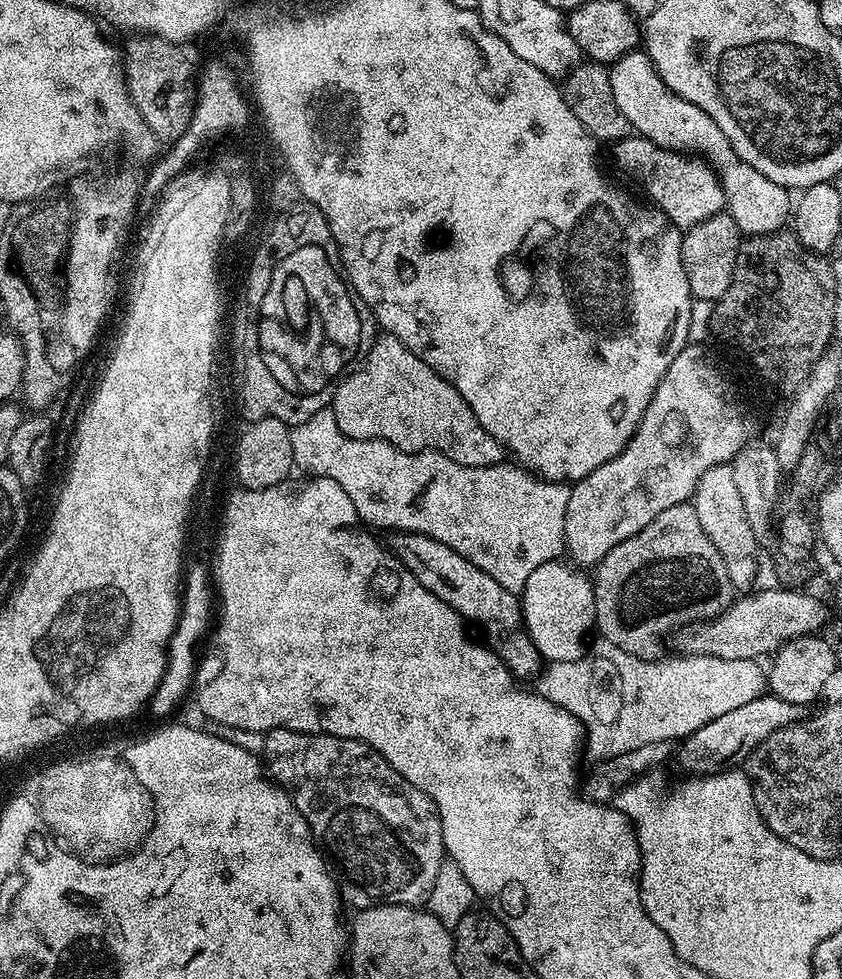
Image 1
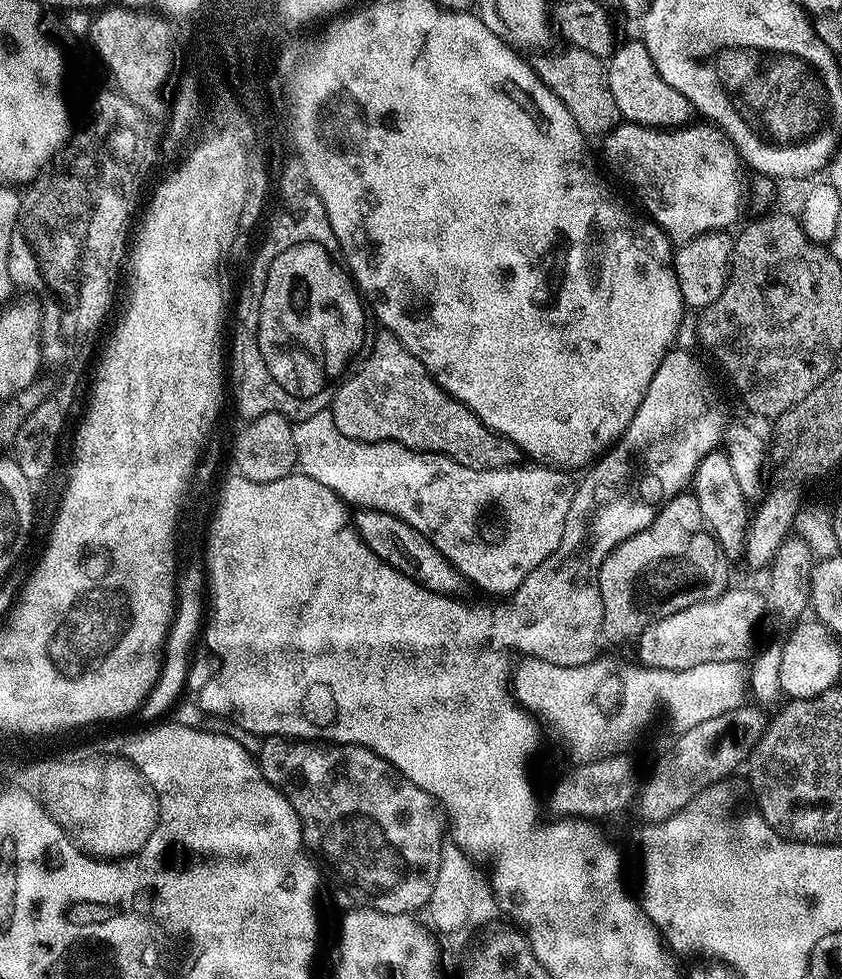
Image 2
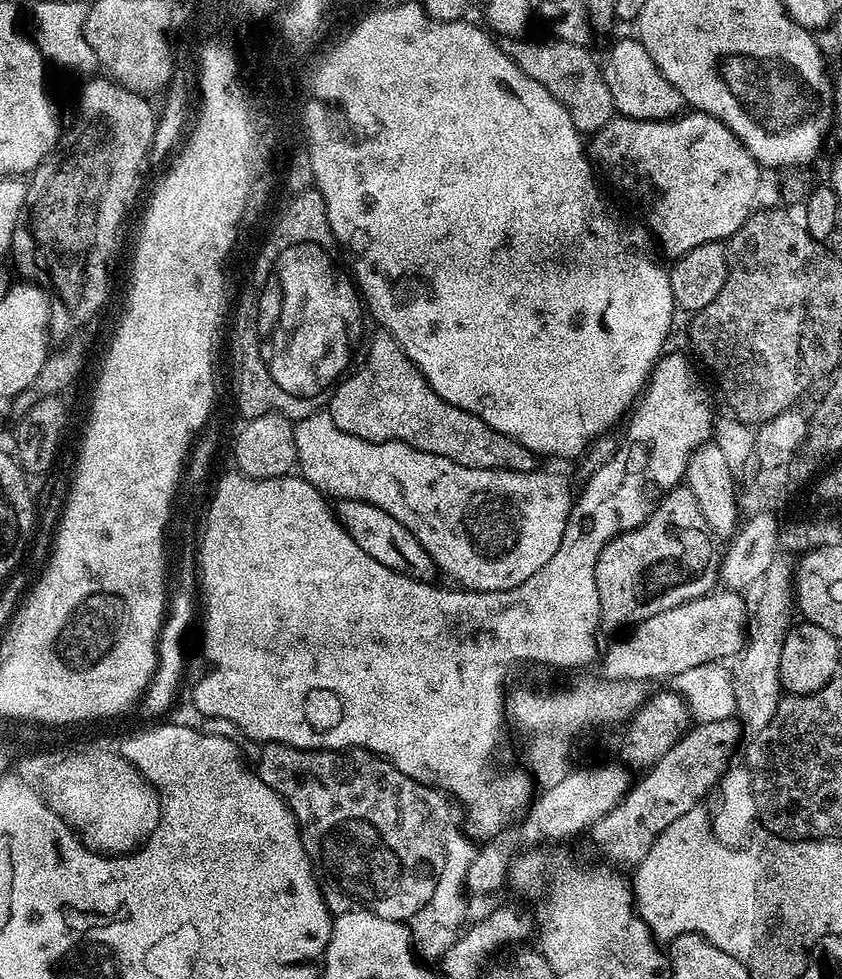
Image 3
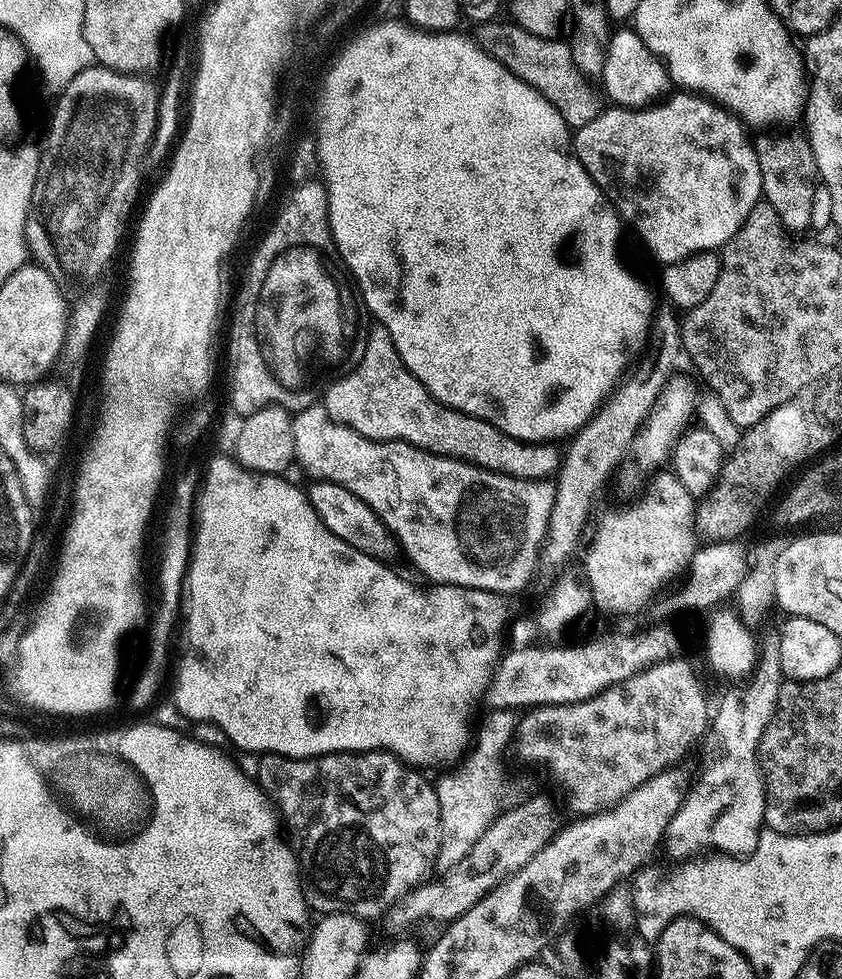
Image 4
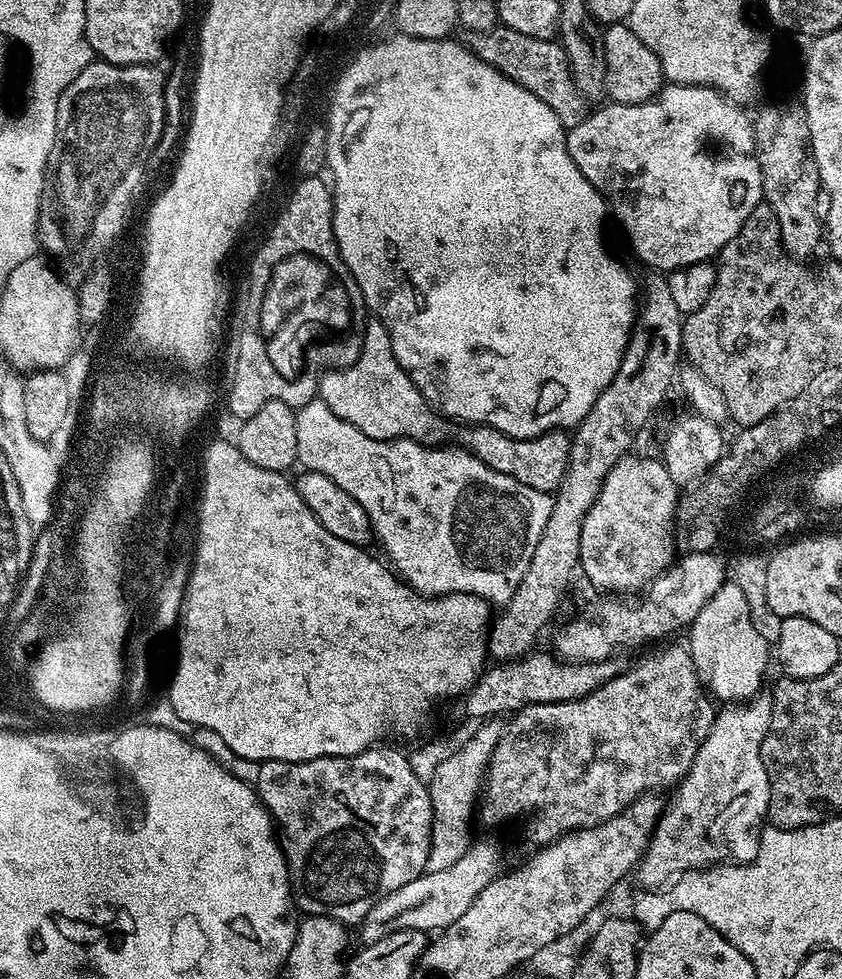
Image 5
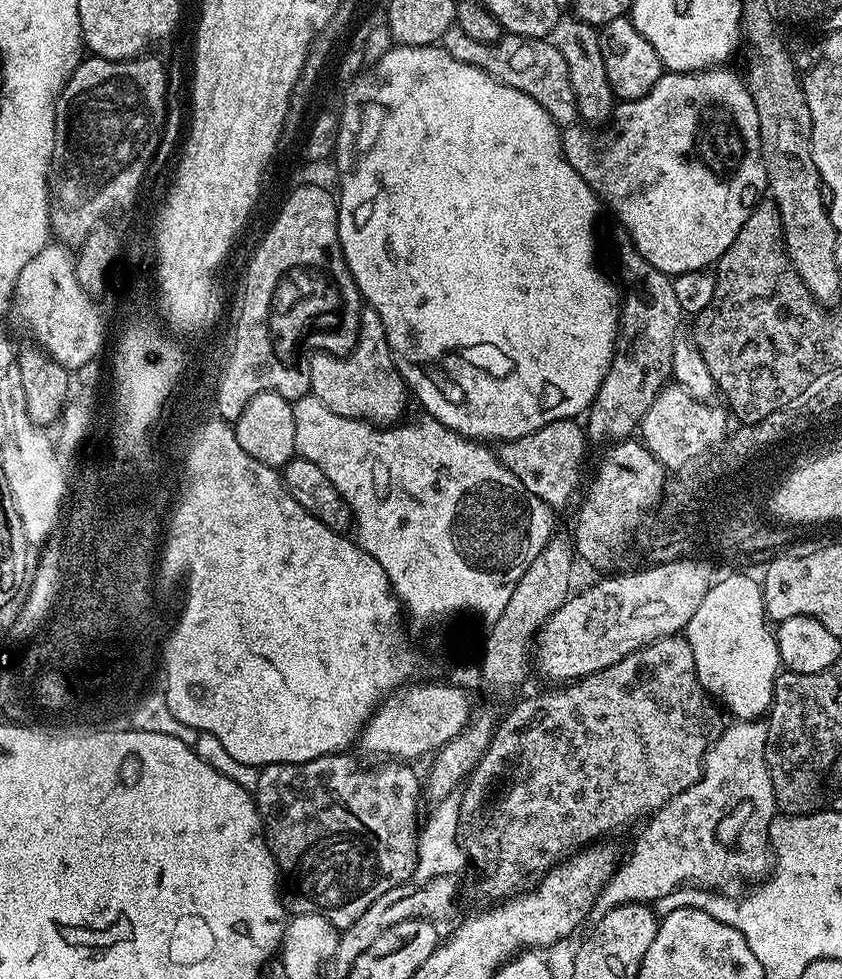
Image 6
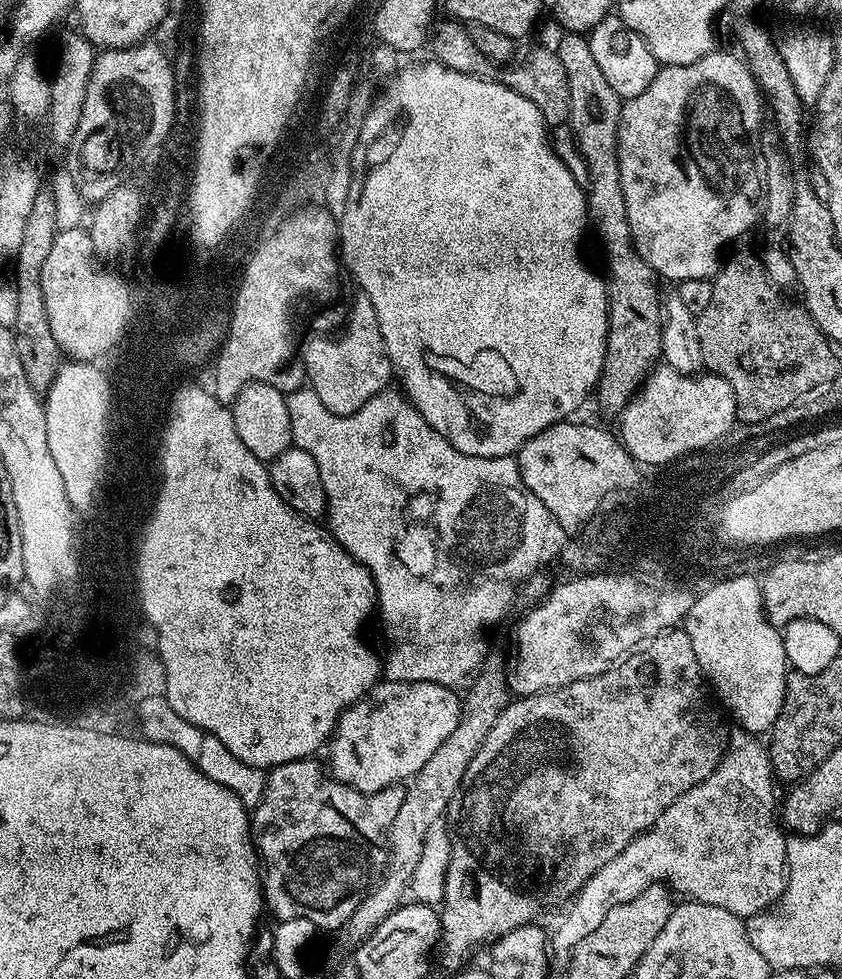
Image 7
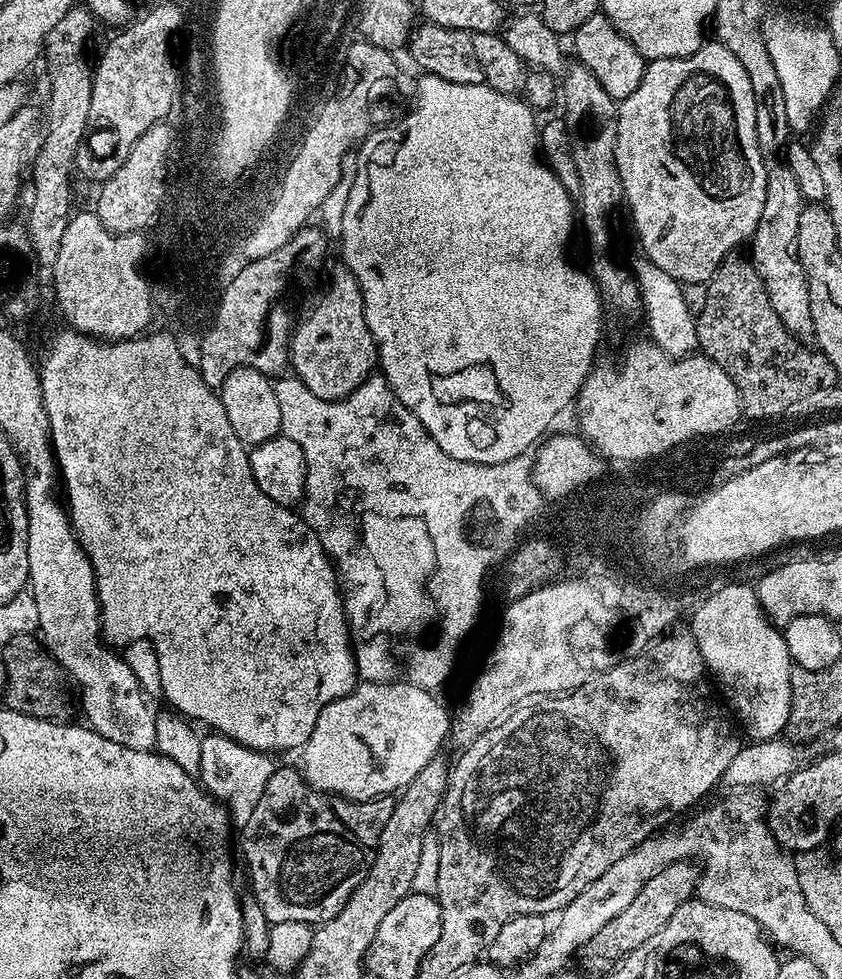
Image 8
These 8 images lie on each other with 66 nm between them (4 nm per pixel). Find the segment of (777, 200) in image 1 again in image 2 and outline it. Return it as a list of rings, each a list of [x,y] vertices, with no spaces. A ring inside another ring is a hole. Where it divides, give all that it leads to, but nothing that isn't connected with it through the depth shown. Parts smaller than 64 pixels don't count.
[[[643,39],[628,40],[619,45],[611,56],[607,57],[608,85],[610,94],[614,94],[614,102],[618,102],[621,117],[629,124],[644,124],[647,128],[671,130],[682,128],[694,120],[694,109],[691,102],[662,74],[658,74],[658,66],[654,66],[654,58],[650,58],[650,50],[646,50]]]

